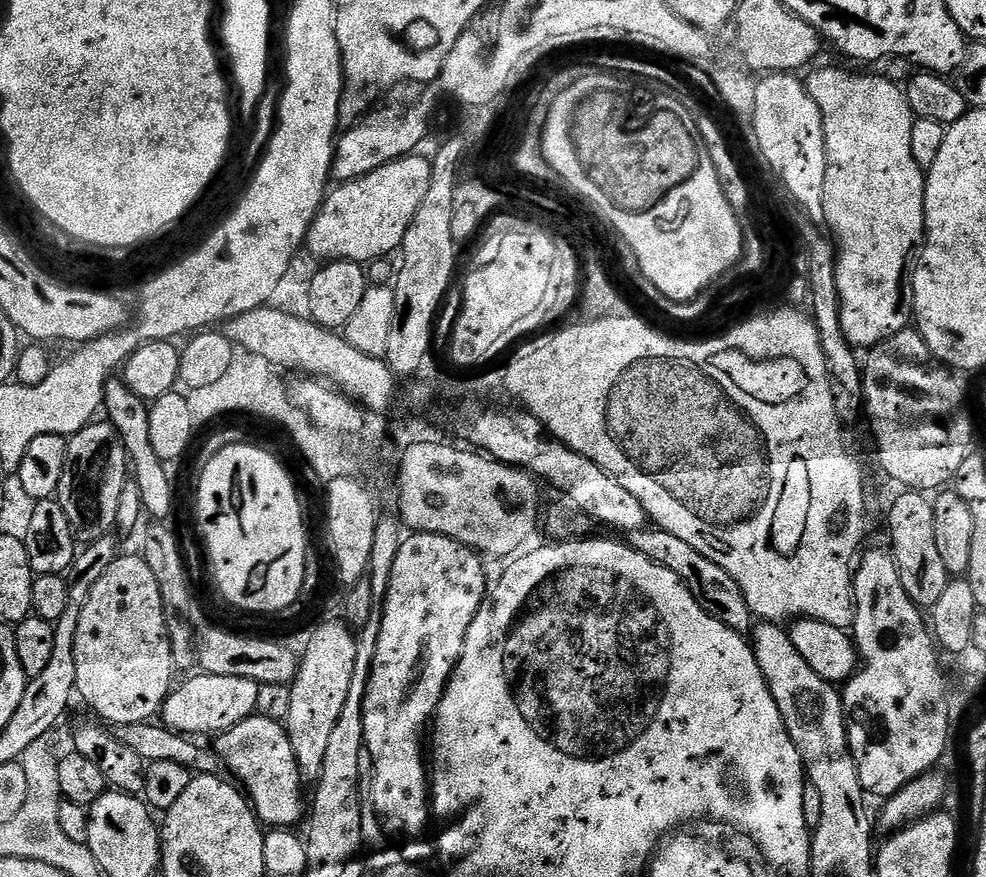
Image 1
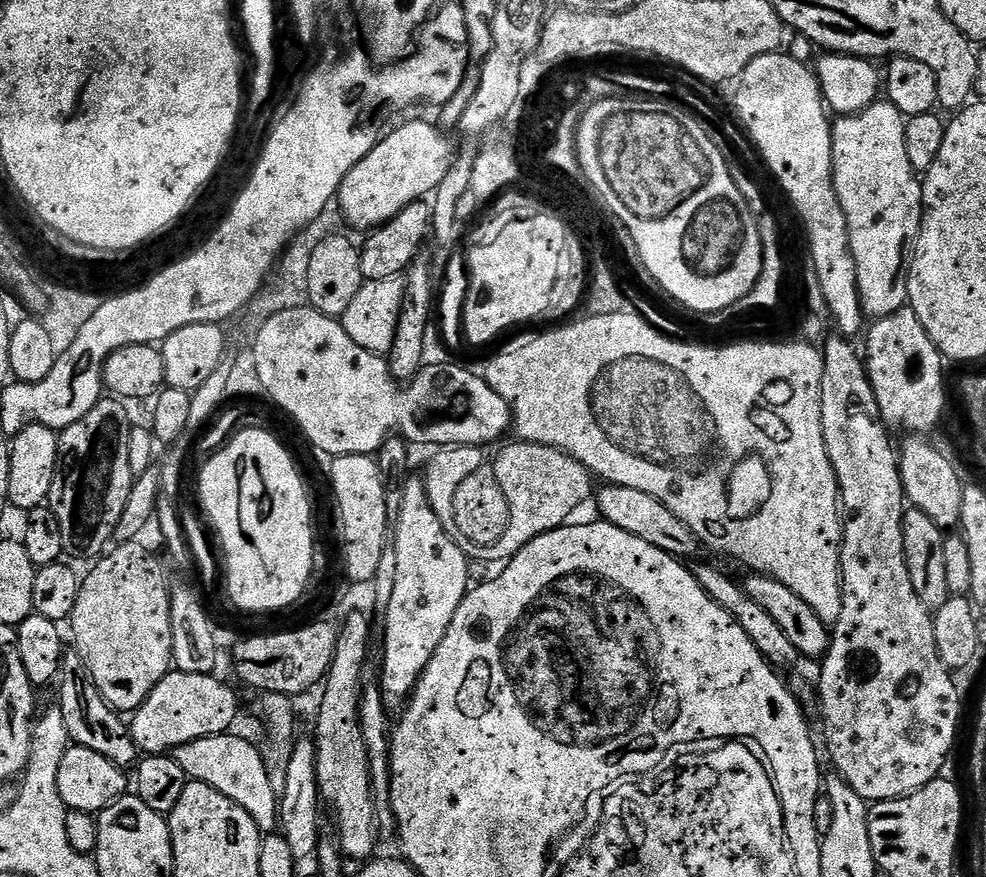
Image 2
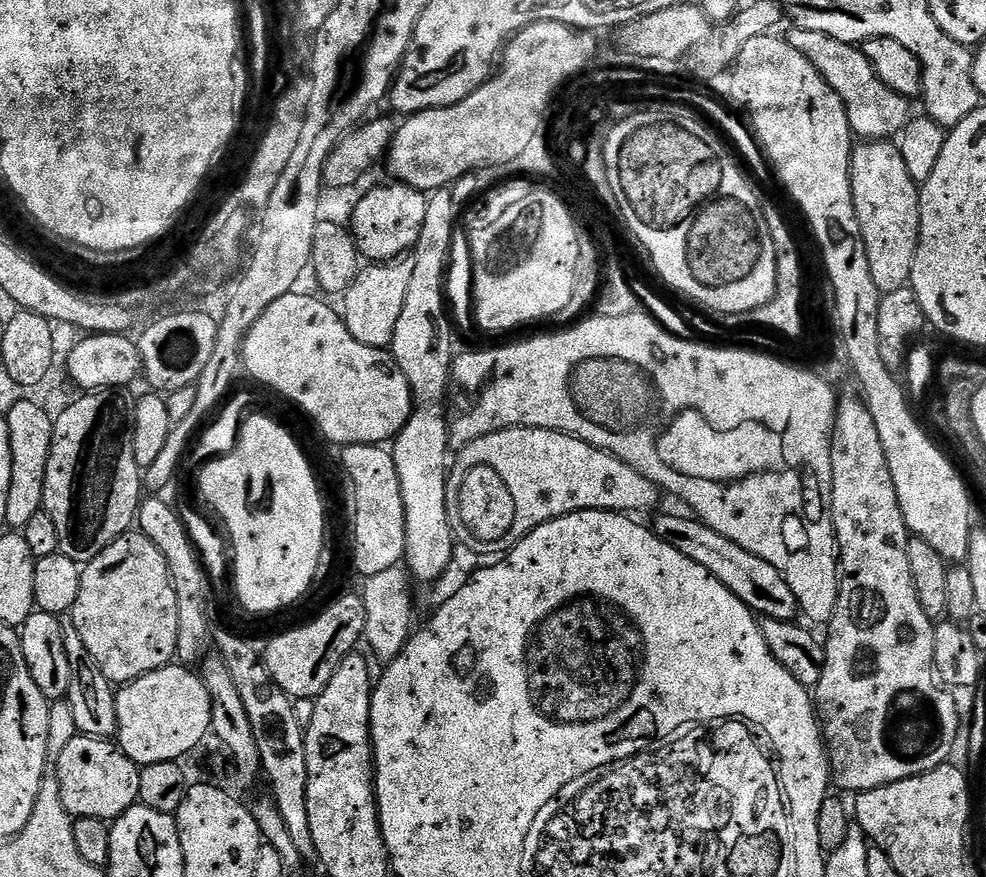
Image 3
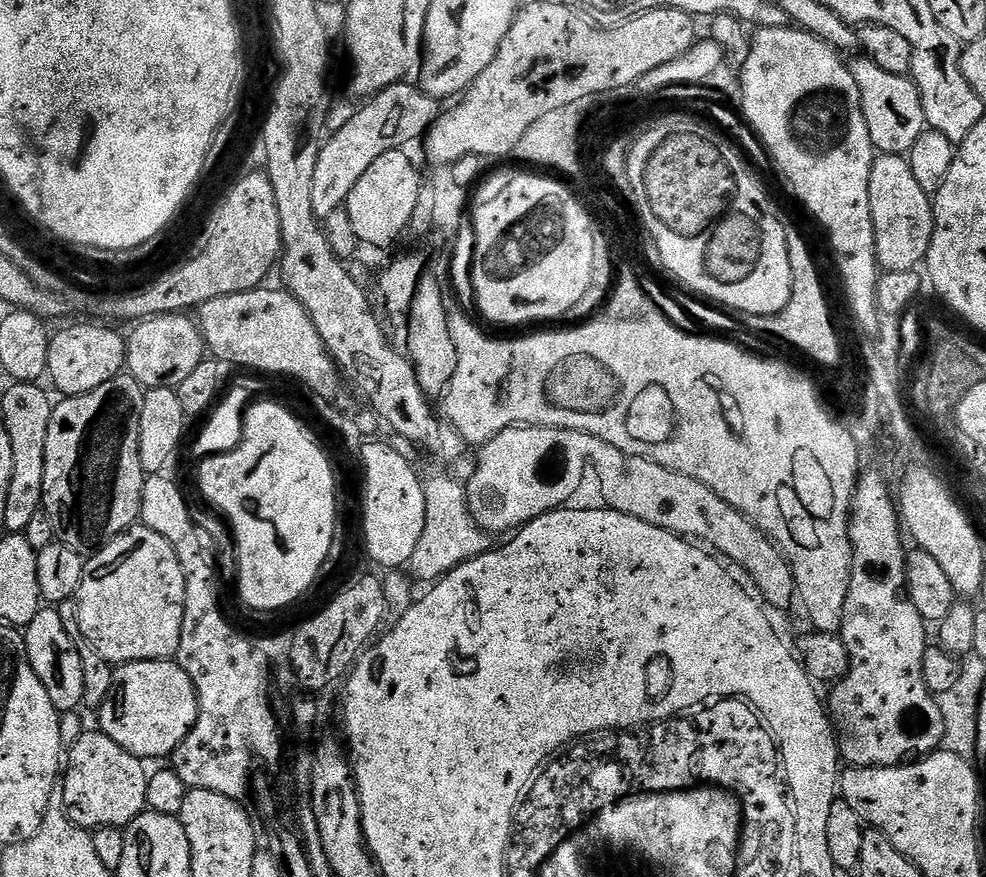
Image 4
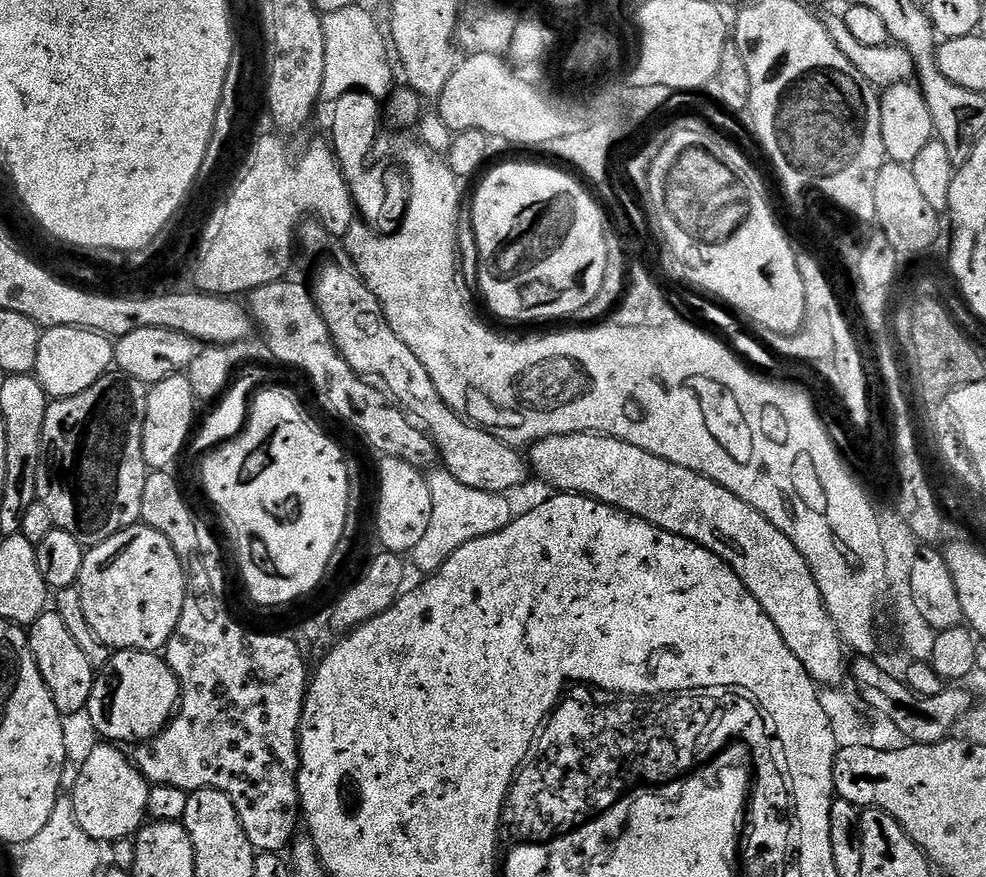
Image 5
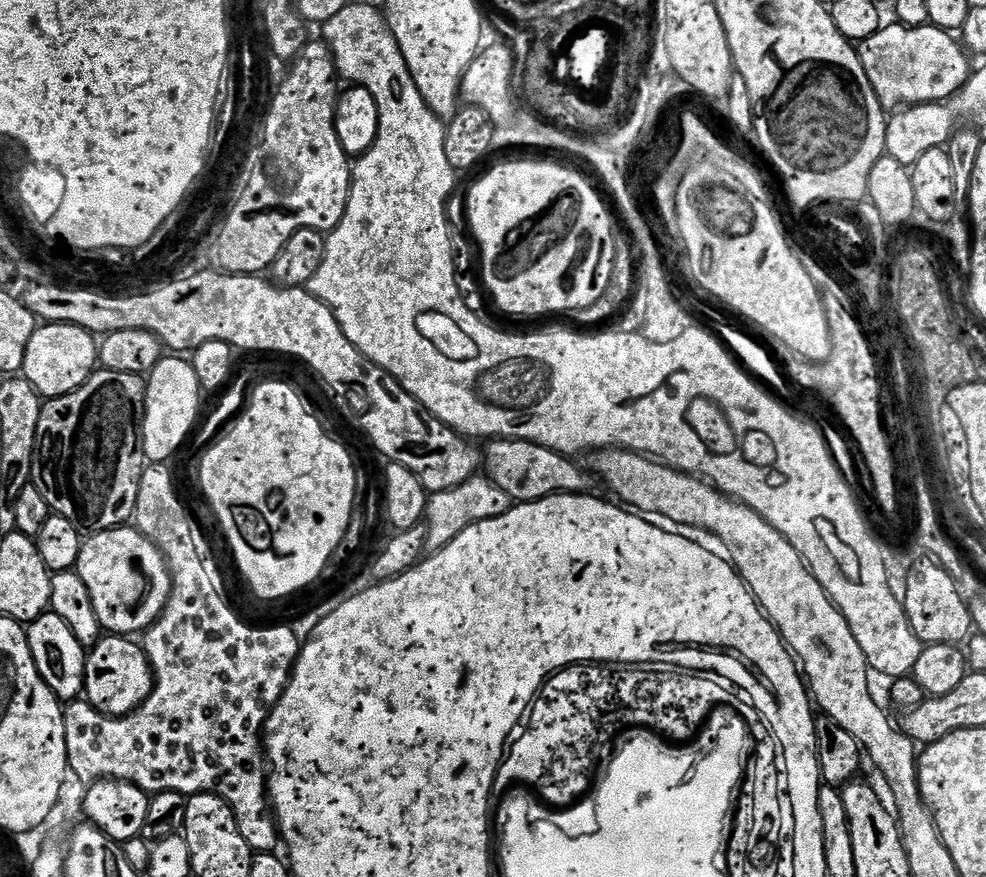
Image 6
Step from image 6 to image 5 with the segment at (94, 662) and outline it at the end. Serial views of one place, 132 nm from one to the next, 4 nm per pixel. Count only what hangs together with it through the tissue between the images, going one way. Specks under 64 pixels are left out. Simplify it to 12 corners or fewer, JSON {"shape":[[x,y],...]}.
{"shape":[[113,651],[87,710],[100,738],[151,741],[180,683],[163,655]]}

